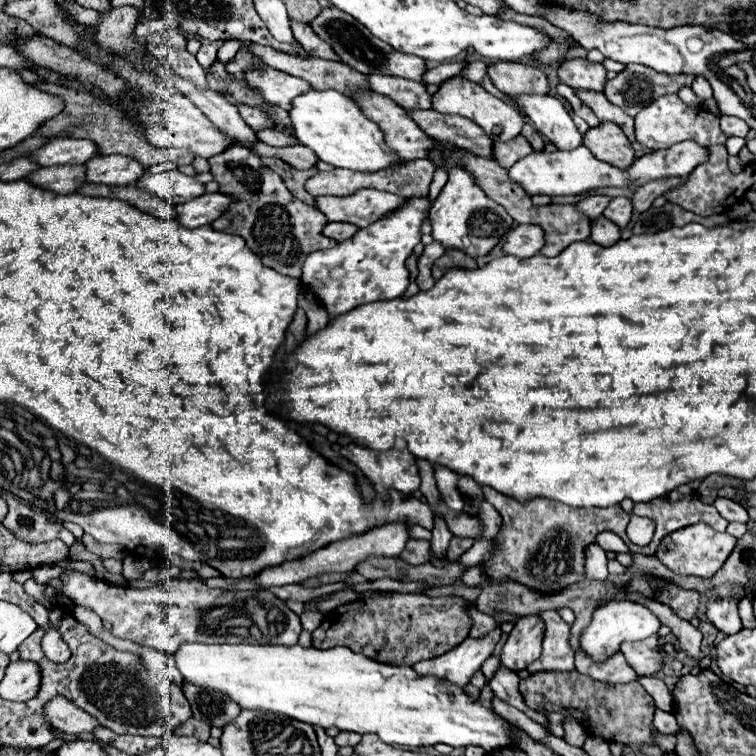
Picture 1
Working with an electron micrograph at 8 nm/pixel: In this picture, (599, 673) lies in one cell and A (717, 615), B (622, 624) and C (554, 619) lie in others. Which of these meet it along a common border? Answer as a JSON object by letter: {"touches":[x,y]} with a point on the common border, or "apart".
{"A":"apart","B":{"touches":[597,662]},"C":{"touches":[573,661]}}

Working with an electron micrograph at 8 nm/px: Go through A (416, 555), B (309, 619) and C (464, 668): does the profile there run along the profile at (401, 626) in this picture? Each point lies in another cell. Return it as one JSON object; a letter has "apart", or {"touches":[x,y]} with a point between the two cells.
{"A":"apart","B":{"touches":[320,624]},"C":{"touches":[442,654]}}

